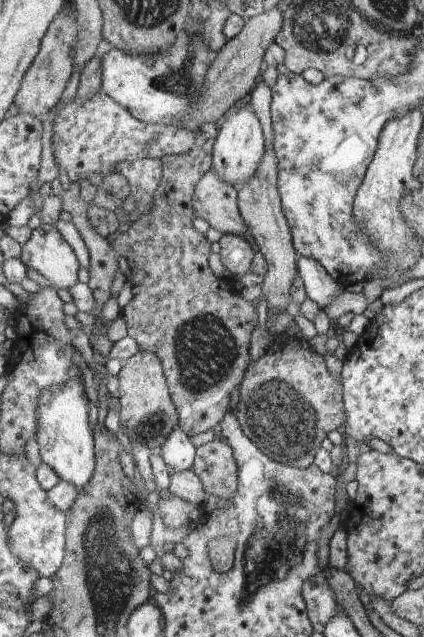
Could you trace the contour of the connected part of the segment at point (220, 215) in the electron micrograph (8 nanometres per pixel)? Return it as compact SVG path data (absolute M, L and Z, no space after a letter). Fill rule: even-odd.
M214 168L199 181L195 192L199 218L206 220L215 230L228 231L233 235L250 236L249 225L240 211L238 190L231 183L223 181Z

